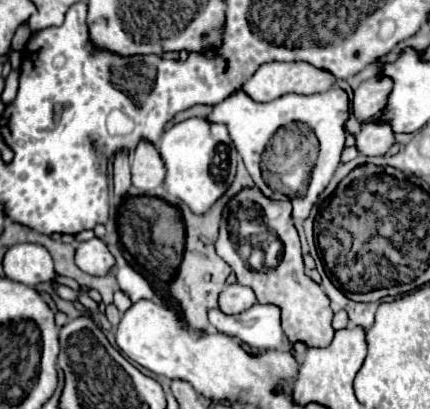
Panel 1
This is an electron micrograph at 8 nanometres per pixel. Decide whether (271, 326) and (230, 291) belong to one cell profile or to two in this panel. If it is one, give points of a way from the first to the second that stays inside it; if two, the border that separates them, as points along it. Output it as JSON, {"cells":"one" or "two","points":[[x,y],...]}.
{"cells":"two","points":[[218,308],[227,315],[234,315],[250,309],[258,302]]}

